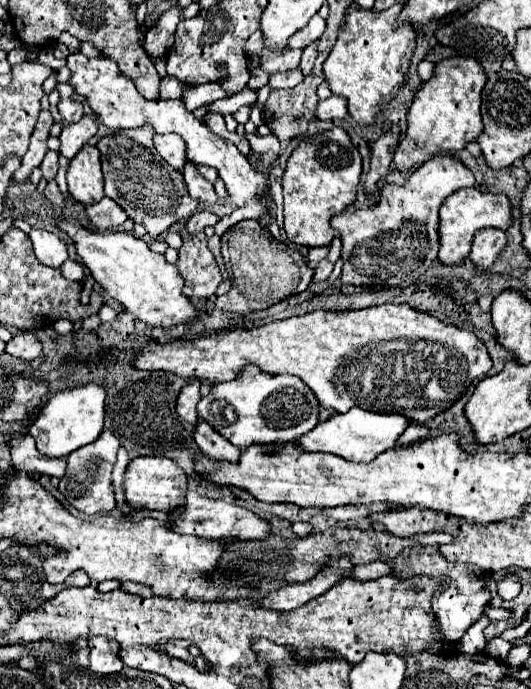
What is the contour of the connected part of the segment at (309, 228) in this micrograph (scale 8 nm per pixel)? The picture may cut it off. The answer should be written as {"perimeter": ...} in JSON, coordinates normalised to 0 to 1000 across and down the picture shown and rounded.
{"perimeter":[[[644,184],[618,187],[610,193],[599,193],[591,199],[576,199],[565,205],[565,210],[550,219],[535,257],[531,257],[531,271],[535,271],[535,332],[546,350],[573,356],[573,358],[603,358],[603,356],[621,356],[629,347],[629,332],[621,329],[621,318],[633,309],[644,309],[659,295],[670,289],[670,269],[678,266],[678,251],[682,251],[682,234],[674,216],[663,210],[655,193]]]}

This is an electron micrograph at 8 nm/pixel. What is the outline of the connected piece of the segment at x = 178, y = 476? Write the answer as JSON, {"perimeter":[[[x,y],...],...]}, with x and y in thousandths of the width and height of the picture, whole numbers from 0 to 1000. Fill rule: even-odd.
{"perimeter":[[[256,663],[234,692],[237,727],[252,739],[294,739],[320,745],[350,730],[350,687],[313,663]]]}

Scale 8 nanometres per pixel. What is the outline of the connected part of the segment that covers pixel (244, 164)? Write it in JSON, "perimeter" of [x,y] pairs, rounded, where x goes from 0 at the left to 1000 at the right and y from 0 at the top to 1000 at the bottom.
{"perimeter":[[[154,77],[128,80],[128,97],[136,100],[132,123],[143,126],[143,135],[162,141],[162,149],[169,152],[173,164],[185,167],[185,173],[211,187],[245,187],[245,184],[271,184],[282,181],[294,193],[335,193],[350,208],[350,228],[365,237],[384,237],[395,242],[407,242],[414,251],[414,260],[422,260],[429,280],[437,292],[452,300],[463,292],[471,292],[482,283],[497,283],[508,274],[508,263],[501,254],[475,245],[467,231],[444,216],[441,208],[403,196],[380,176],[373,176],[339,144],[298,144],[279,147],[271,144],[256,123],[222,100],[222,94],[203,83],[181,83],[166,86]]]}

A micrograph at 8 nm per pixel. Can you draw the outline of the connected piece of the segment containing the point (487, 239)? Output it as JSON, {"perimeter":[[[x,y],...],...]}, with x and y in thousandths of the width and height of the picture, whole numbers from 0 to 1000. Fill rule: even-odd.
{"perimeter":[[[900,335],[893,344],[893,356],[885,364],[885,379],[900,390],[900,396],[927,388],[934,373],[945,367],[953,356],[953,338],[949,335]]]}

